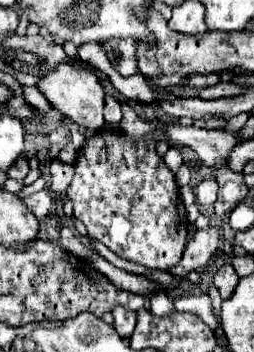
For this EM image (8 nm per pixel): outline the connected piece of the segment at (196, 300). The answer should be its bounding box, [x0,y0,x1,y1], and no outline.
[174,294,220,330]

